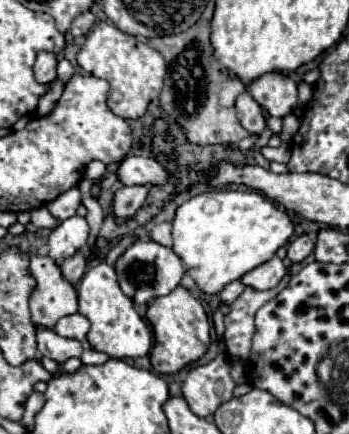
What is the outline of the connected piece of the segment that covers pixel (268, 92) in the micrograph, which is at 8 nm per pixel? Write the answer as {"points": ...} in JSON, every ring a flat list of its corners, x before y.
{"points":[[264,74,250,84,252,98,276,118,286,118,298,106,298,86,290,76]]}

